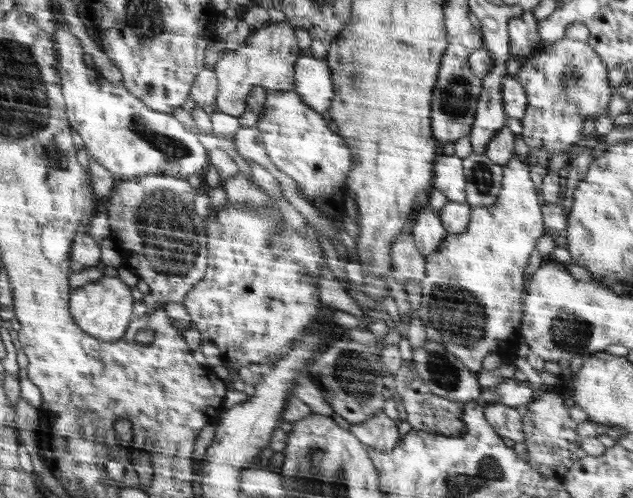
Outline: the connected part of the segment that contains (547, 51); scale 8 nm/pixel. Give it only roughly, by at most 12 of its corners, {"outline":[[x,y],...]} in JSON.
{"outline":[[565,36],[521,61],[529,150],[578,142],[607,114],[609,72]]}

